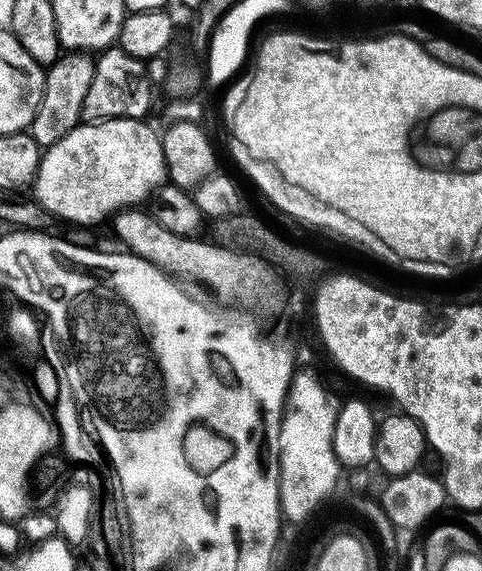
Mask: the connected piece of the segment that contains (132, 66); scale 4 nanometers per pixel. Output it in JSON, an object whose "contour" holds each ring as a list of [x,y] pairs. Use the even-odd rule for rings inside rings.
{"contour":[[[110,47],[96,58],[91,87],[87,87],[87,99],[83,99],[82,122],[107,121],[110,117],[148,118],[153,105],[153,85],[149,82],[146,62],[140,57],[127,55],[120,47]]]}

